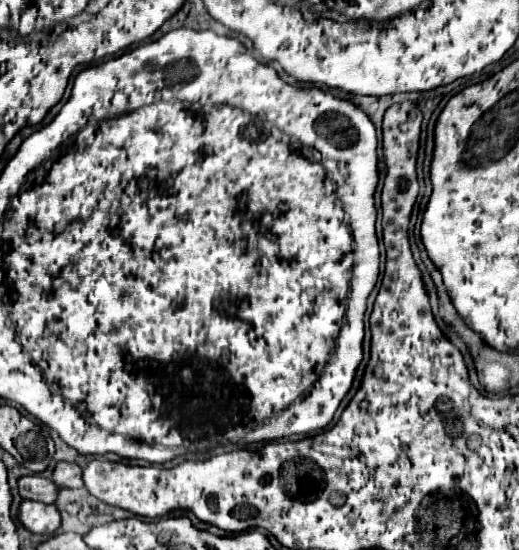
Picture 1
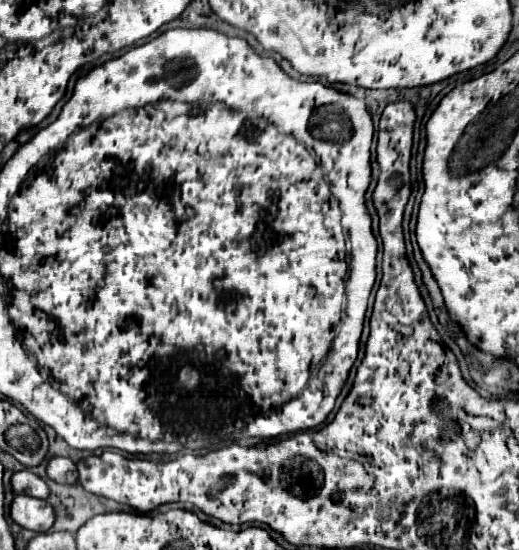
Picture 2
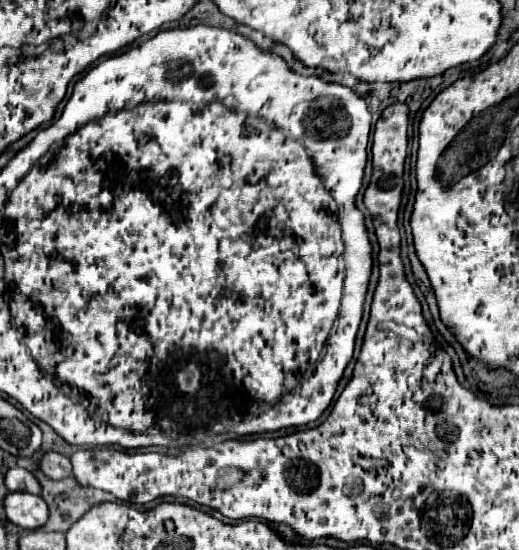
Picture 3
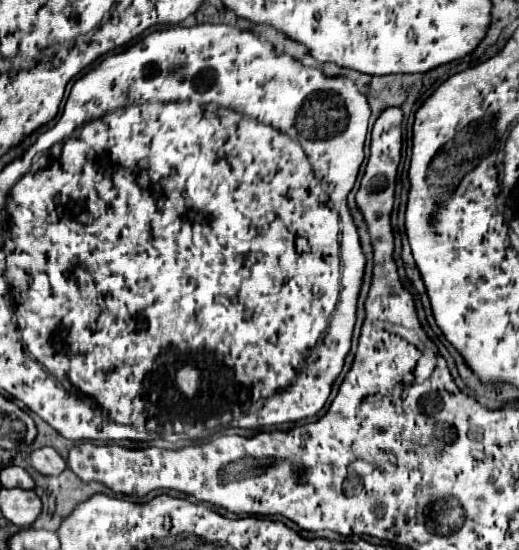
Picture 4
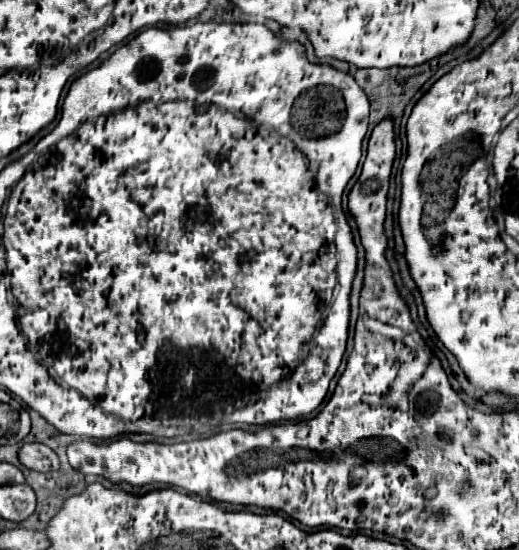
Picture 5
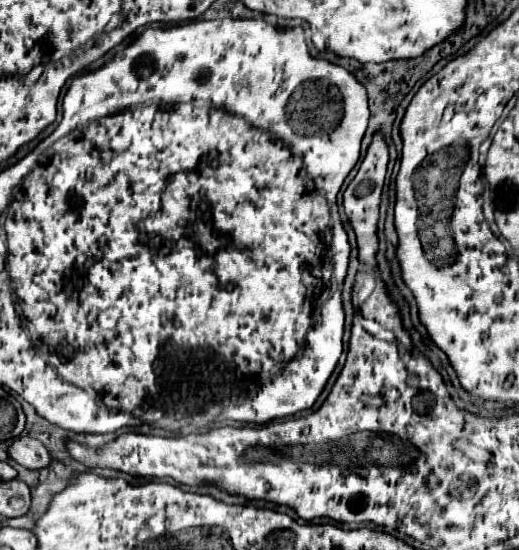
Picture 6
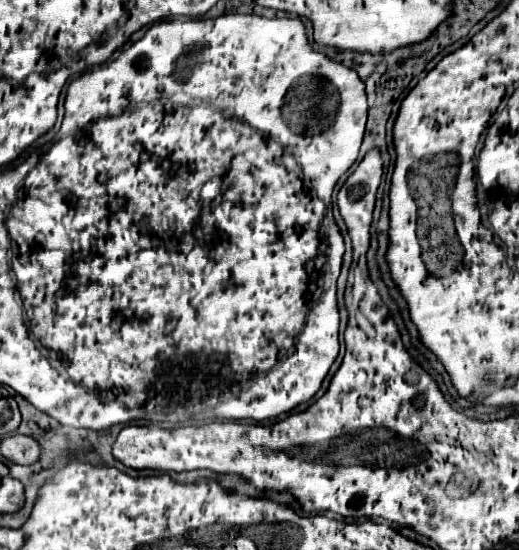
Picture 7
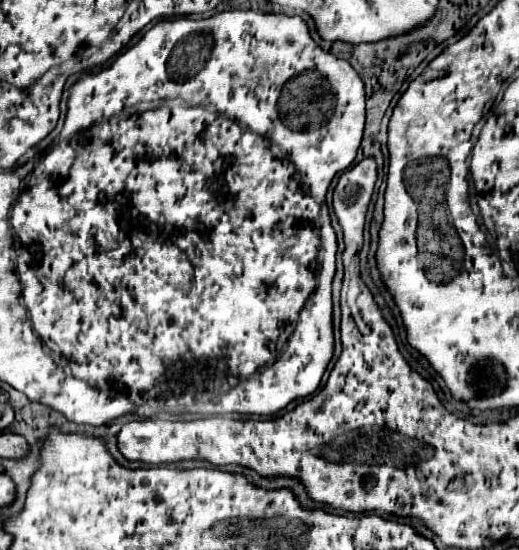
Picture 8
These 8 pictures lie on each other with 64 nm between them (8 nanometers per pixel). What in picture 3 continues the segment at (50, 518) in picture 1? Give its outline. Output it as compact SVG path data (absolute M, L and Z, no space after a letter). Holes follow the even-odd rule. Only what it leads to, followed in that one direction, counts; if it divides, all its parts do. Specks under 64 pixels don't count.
M8 492L4 498L4 510L12 524L30 530L40 528L48 518L46 502L30 492Z

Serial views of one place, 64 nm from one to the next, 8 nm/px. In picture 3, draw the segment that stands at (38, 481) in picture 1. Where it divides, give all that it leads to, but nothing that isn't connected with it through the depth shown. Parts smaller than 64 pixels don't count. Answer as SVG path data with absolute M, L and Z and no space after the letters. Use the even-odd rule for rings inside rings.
M14 466L6 472L4 476L4 484L8 490L26 490L30 494L40 494L40 486L38 486L38 480L32 472L20 468L20 466Z

